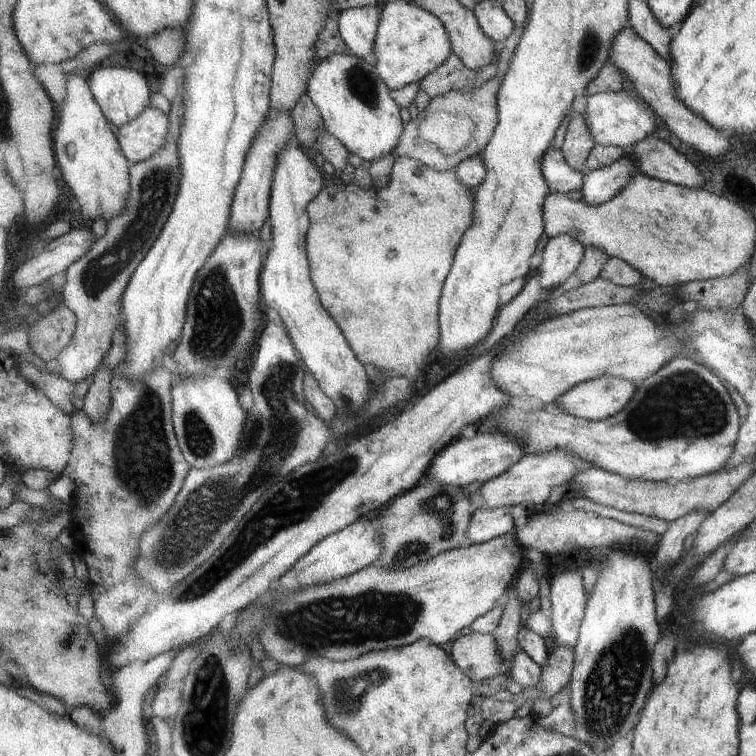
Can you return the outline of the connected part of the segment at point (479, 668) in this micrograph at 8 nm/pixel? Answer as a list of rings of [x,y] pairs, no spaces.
[[[472,632],[460,635],[449,644],[451,656],[471,680],[500,678],[512,670],[511,660],[507,660],[492,634]]]

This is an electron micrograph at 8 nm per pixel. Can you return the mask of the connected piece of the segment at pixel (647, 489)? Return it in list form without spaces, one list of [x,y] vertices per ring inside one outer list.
[[[743,460],[741,464],[733,468],[722,468],[717,472],[693,477],[691,482],[687,481],[665,481],[655,482],[648,480],[629,480],[618,474],[591,467],[575,472],[571,480],[575,482],[574,487],[578,494],[588,498],[591,502],[616,508],[623,512],[637,512],[653,518],[662,518],[665,521],[677,520],[677,517],[685,516],[689,512],[710,513],[720,504],[723,504],[733,491],[754,471],[753,460]]]

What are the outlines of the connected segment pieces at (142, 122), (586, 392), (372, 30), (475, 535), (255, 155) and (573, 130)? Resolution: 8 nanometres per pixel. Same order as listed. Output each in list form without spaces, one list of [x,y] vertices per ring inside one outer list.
[[[149,106],[139,118],[118,128],[117,138],[131,164],[139,164],[157,154],[167,144],[170,125],[168,114]]]
[[[600,376],[576,384],[555,400],[554,406],[565,414],[583,420],[600,421],[616,415],[635,394],[631,381]]]
[[[357,7],[345,10],[339,16],[339,32],[353,55],[376,66],[375,38],[380,24],[381,9]]]
[[[512,506],[509,508],[497,508],[497,510],[474,511],[467,536],[472,545],[483,544],[502,535],[508,535],[514,530]]]
[[[287,110],[273,111],[265,122],[265,130],[257,133],[253,141],[251,150],[248,152],[248,159],[243,167],[241,182],[236,190],[236,195],[232,204],[231,222],[229,222],[228,234],[237,232],[259,232],[265,224],[265,220],[270,220],[270,200],[273,184],[273,174],[277,166],[277,156],[279,152],[289,144],[296,132],[295,121],[291,118],[291,112]]]
[[[574,113],[567,124],[560,151],[568,165],[584,174],[587,169],[588,155],[595,145],[589,136],[585,120],[579,113]]]

